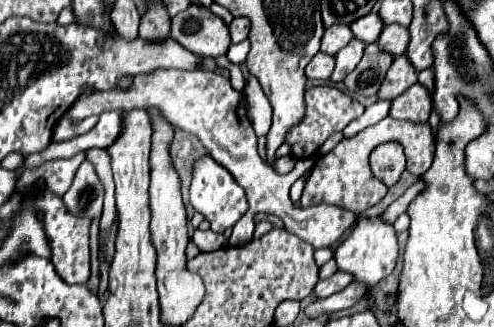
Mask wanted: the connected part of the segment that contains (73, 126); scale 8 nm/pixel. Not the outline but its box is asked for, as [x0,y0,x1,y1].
[53,115,98,141]

